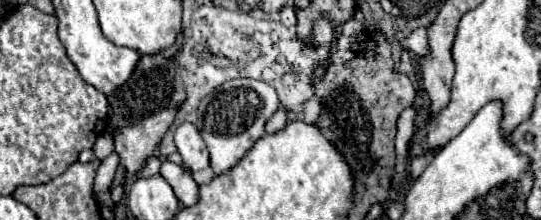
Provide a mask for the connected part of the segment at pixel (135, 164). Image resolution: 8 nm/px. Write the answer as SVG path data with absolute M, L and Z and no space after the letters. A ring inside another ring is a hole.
M165 107L163 111L123 127L115 135L115 151L121 157L121 165L129 173L137 173L147 157L151 157L175 121L179 107Z

